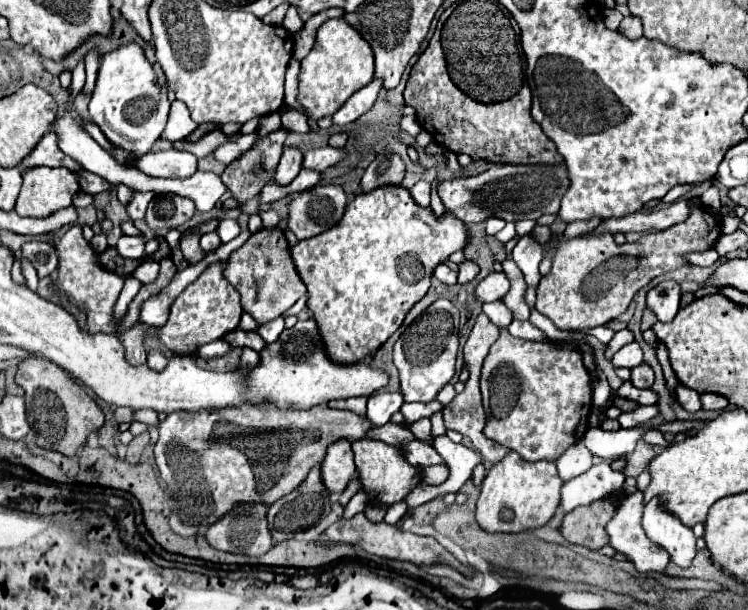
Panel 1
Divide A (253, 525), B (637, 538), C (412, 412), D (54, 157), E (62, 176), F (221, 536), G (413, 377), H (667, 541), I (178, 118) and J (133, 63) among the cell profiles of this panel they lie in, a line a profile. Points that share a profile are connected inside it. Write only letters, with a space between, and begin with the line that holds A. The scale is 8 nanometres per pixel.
A F
B
C
D
E
G
H
I
J

